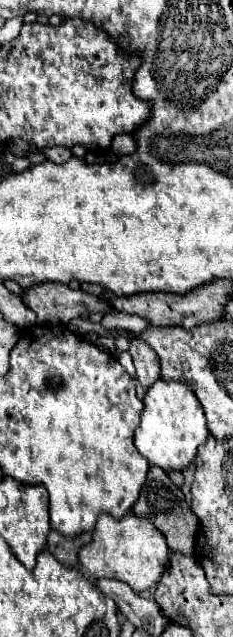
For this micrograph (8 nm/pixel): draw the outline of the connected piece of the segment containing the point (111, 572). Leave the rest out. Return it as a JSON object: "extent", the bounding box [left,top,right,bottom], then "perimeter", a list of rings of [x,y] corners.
{"extent":[80,515,170,593],"perimeter":[[[100,515],[92,535],[92,543],[80,551],[80,565],[90,577],[124,581],[136,593],[154,587],[168,571],[168,561],[170,549],[164,535],[160,535],[160,531],[150,521],[136,519],[134,515],[126,515],[120,521],[112,519],[110,515]]]}

